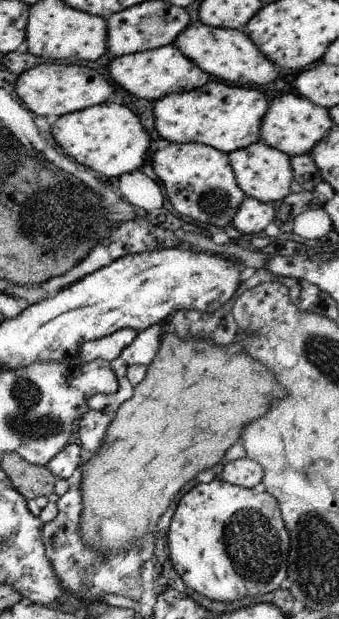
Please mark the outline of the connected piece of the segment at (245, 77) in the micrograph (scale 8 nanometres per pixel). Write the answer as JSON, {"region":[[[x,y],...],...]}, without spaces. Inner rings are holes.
{"region":[[[191,24],[175,40],[175,46],[189,56],[195,64],[207,72],[209,77],[223,80],[225,83],[237,84],[239,87],[266,87],[265,84],[279,78],[279,68],[259,50],[255,42],[243,30],[213,28],[209,25]]]}

